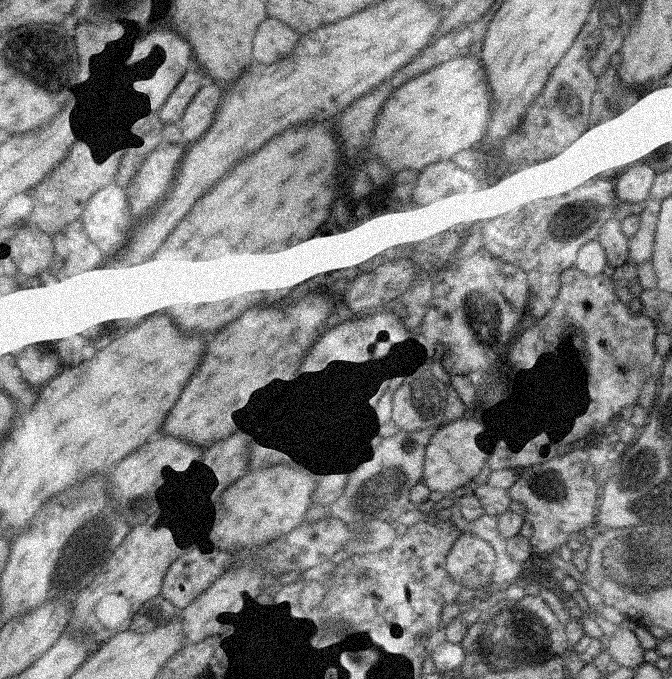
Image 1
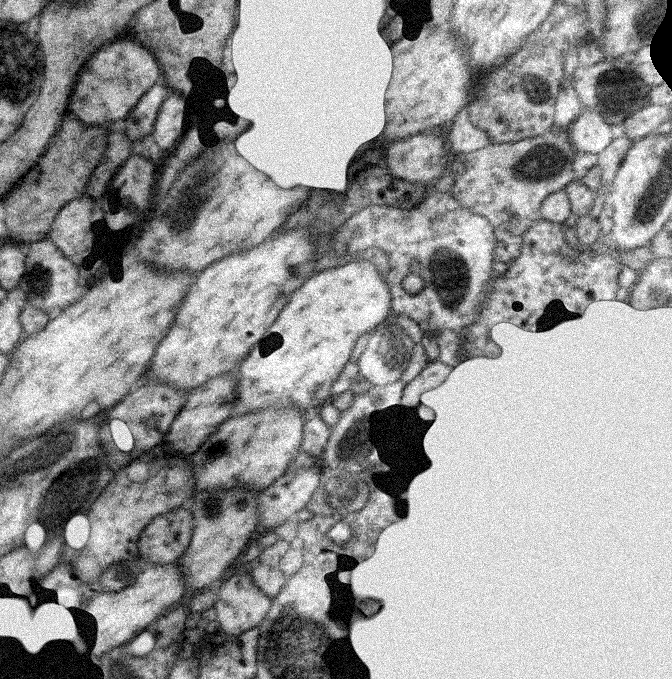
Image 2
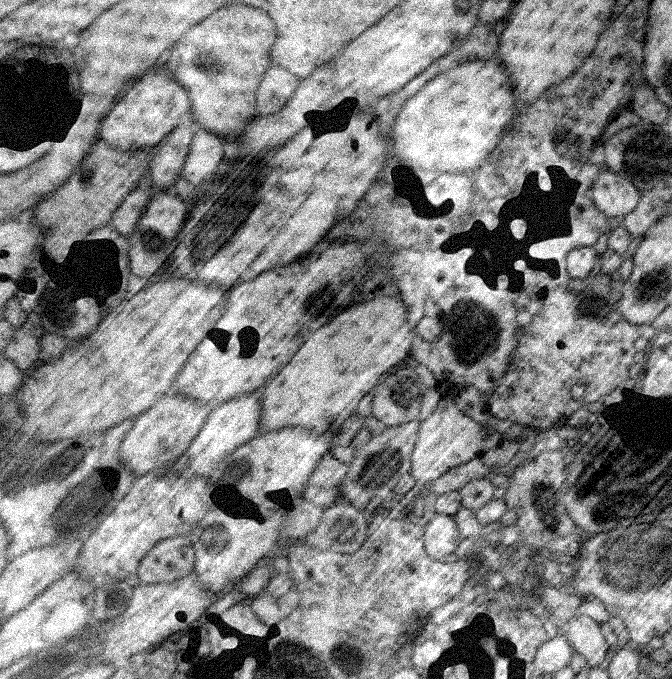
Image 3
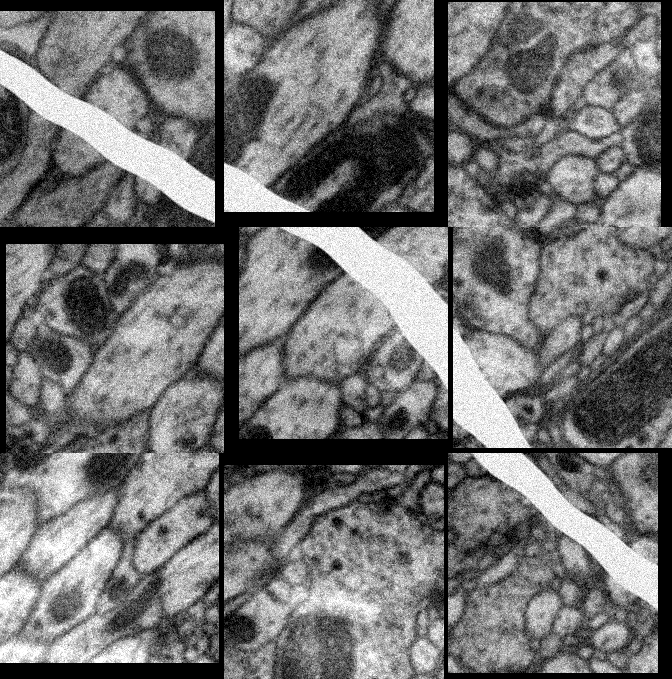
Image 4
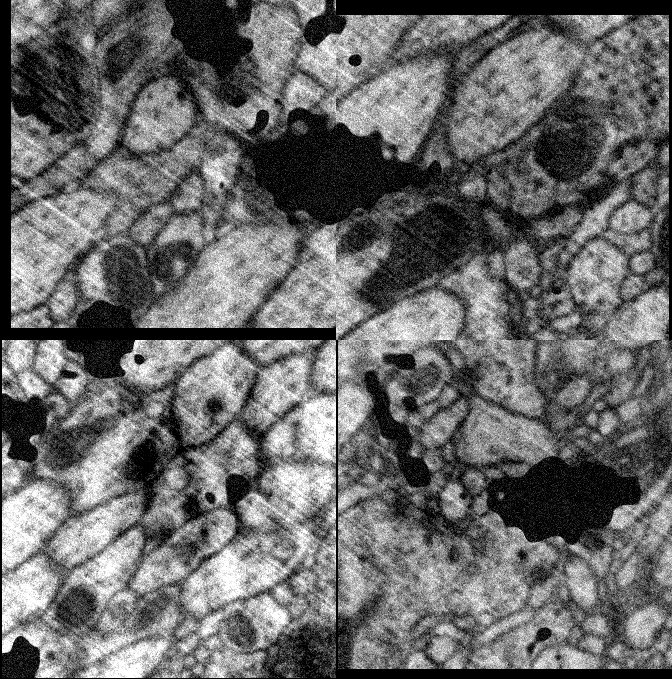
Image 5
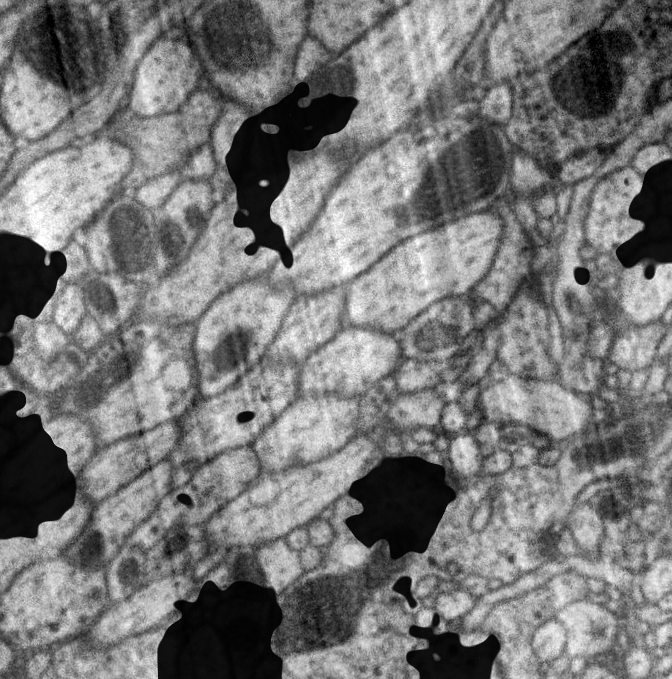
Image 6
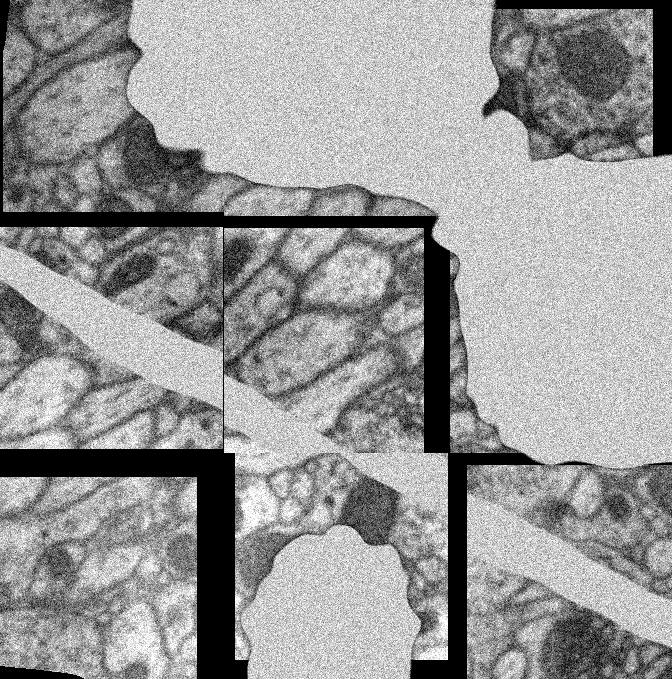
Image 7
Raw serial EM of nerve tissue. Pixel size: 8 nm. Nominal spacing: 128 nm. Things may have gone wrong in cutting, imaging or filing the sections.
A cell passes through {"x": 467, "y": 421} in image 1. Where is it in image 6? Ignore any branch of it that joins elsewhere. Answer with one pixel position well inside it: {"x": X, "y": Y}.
{"x": 544, "y": 407}

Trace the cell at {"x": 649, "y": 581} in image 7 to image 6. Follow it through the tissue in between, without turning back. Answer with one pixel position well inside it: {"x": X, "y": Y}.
{"x": 611, "y": 572}

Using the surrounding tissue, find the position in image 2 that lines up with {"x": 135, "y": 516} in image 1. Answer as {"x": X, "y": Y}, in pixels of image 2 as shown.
{"x": 108, "y": 478}

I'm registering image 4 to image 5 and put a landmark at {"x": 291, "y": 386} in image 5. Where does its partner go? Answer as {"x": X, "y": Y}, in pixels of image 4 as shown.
{"x": 274, "y": 362}

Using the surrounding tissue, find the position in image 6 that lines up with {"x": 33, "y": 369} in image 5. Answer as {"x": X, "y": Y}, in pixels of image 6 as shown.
{"x": 49, "y": 317}

